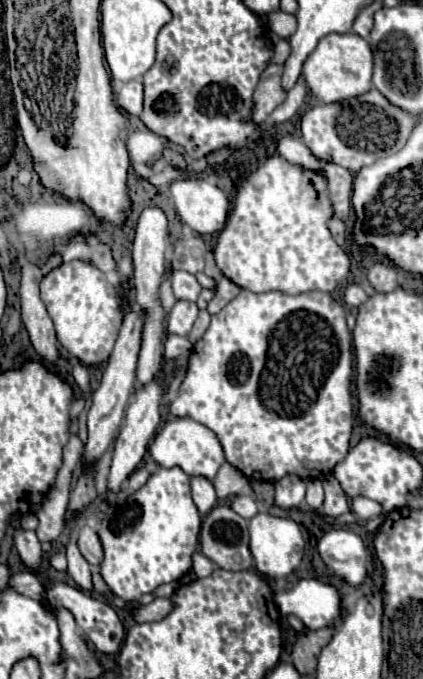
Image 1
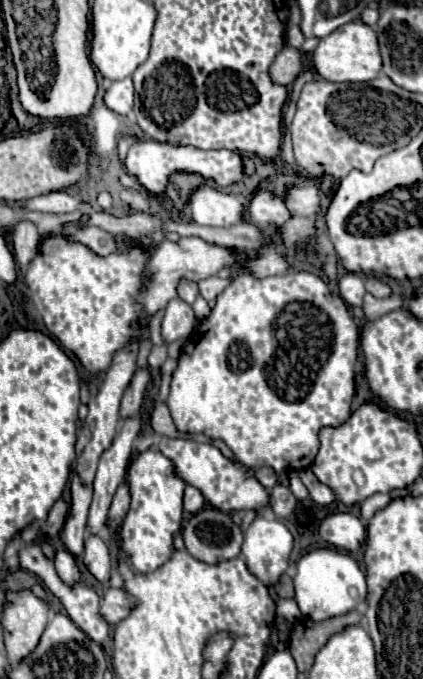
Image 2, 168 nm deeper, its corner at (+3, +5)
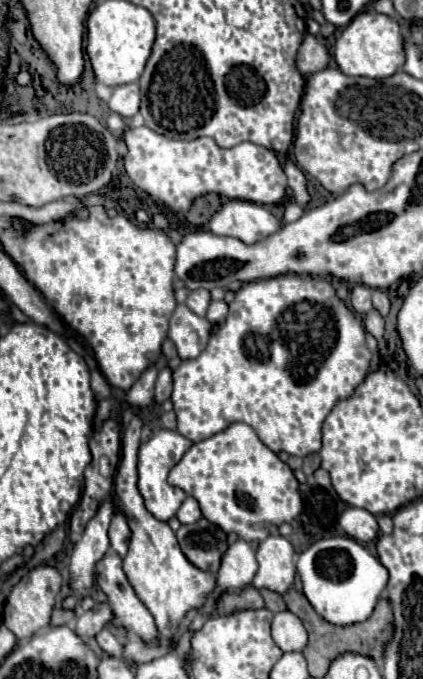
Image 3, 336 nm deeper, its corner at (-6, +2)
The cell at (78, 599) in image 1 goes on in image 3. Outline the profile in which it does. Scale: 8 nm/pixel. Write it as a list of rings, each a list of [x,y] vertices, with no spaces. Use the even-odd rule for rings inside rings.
[[[103,630],[101,634],[95,636],[95,640],[97,640],[97,644],[101,646],[103,652],[109,652],[109,654],[113,654],[113,656],[121,656],[123,646],[121,646],[119,640],[111,634],[111,630]]]

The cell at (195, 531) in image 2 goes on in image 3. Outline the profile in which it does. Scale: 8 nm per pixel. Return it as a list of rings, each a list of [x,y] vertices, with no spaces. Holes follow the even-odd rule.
[[[207,518],[197,520],[195,524],[181,526],[177,530],[177,540],[183,554],[201,570],[217,572],[221,558],[229,548],[227,532]]]

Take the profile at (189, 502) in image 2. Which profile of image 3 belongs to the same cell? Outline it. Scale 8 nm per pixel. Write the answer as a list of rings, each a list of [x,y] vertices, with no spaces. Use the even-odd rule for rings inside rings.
[[[187,496],[185,502],[181,504],[179,512],[177,512],[177,520],[181,524],[193,524],[195,520],[199,520],[203,514],[201,514],[201,508],[199,508],[199,502],[193,498],[193,496]]]

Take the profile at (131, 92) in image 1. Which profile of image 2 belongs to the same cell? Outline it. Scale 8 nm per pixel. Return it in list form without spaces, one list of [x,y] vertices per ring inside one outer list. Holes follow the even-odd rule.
[[[130,77],[122,81],[114,81],[104,93],[106,107],[110,107],[114,113],[120,115],[128,115],[132,111],[132,101],[134,101],[134,87]]]

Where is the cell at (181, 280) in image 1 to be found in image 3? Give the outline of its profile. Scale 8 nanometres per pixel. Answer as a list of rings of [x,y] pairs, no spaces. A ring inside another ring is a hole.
[[[199,288],[195,292],[191,292],[185,300],[185,304],[197,314],[197,316],[205,316],[207,314],[207,308],[209,308],[209,302],[211,302],[211,296],[205,288]]]

